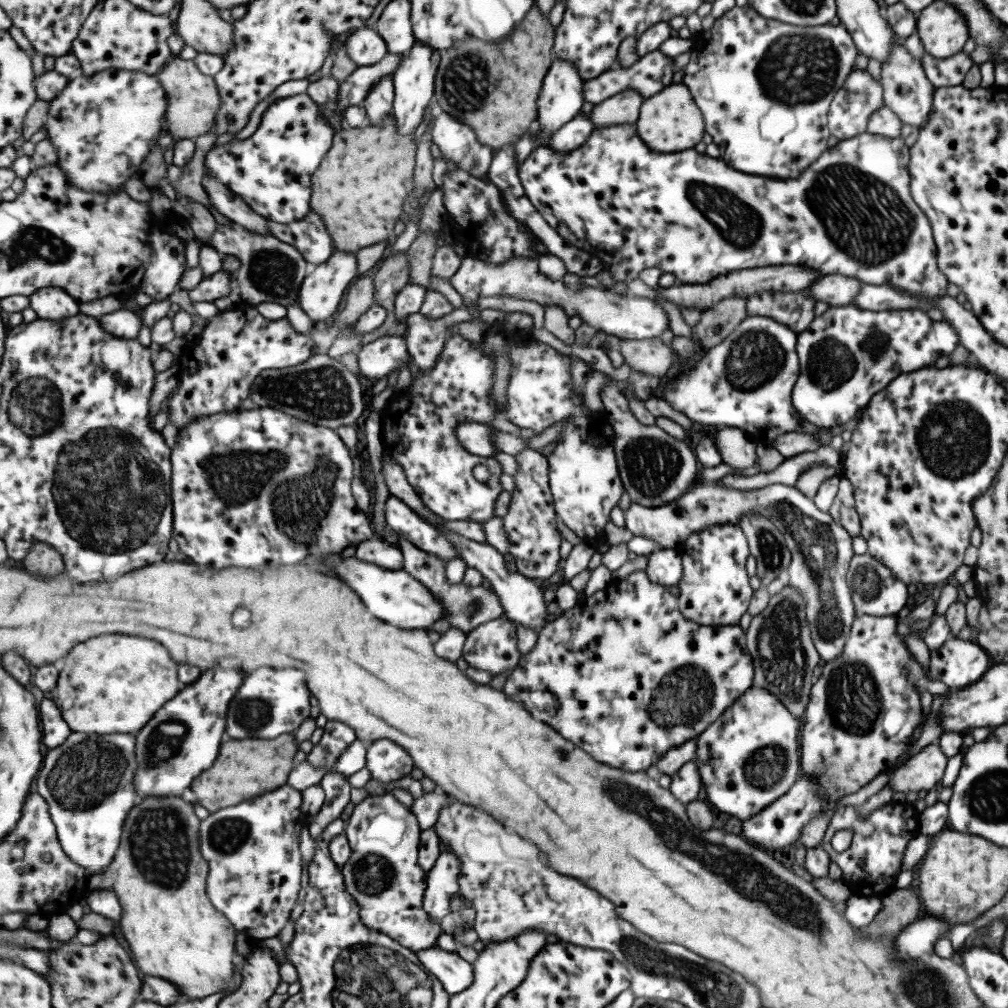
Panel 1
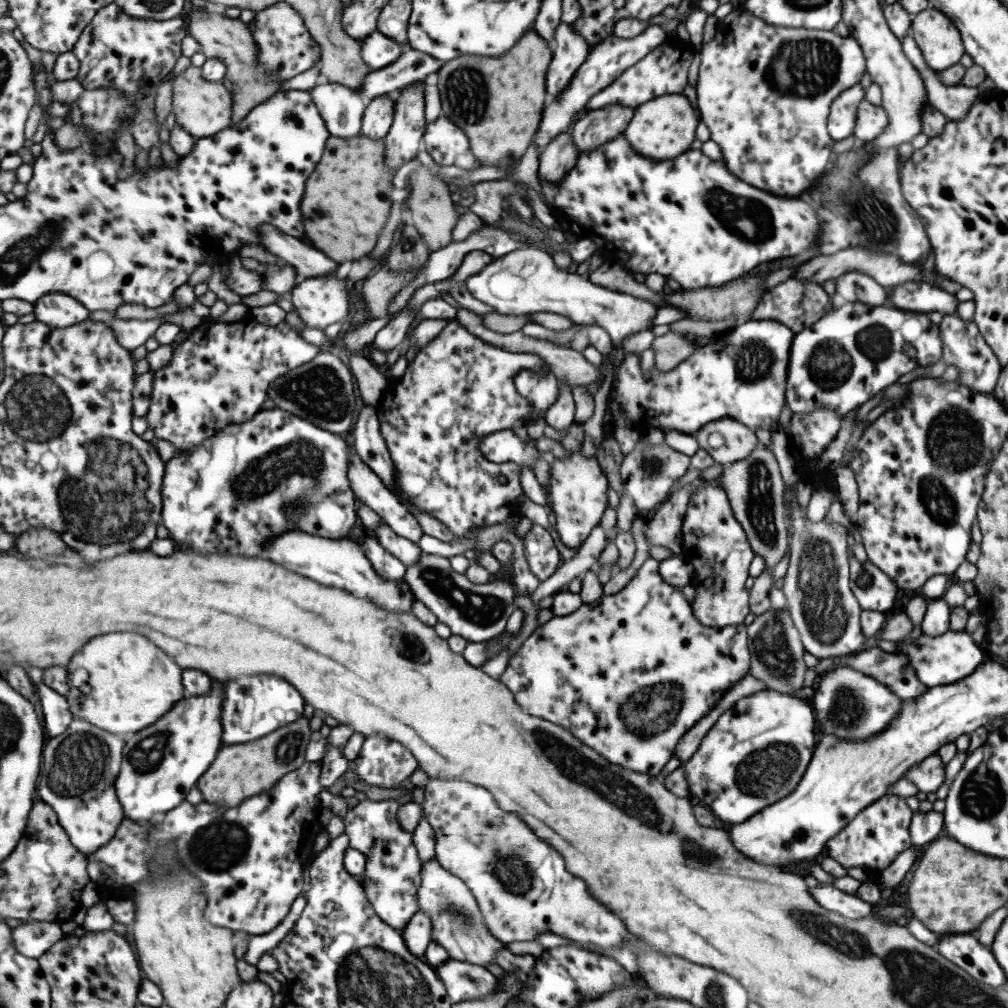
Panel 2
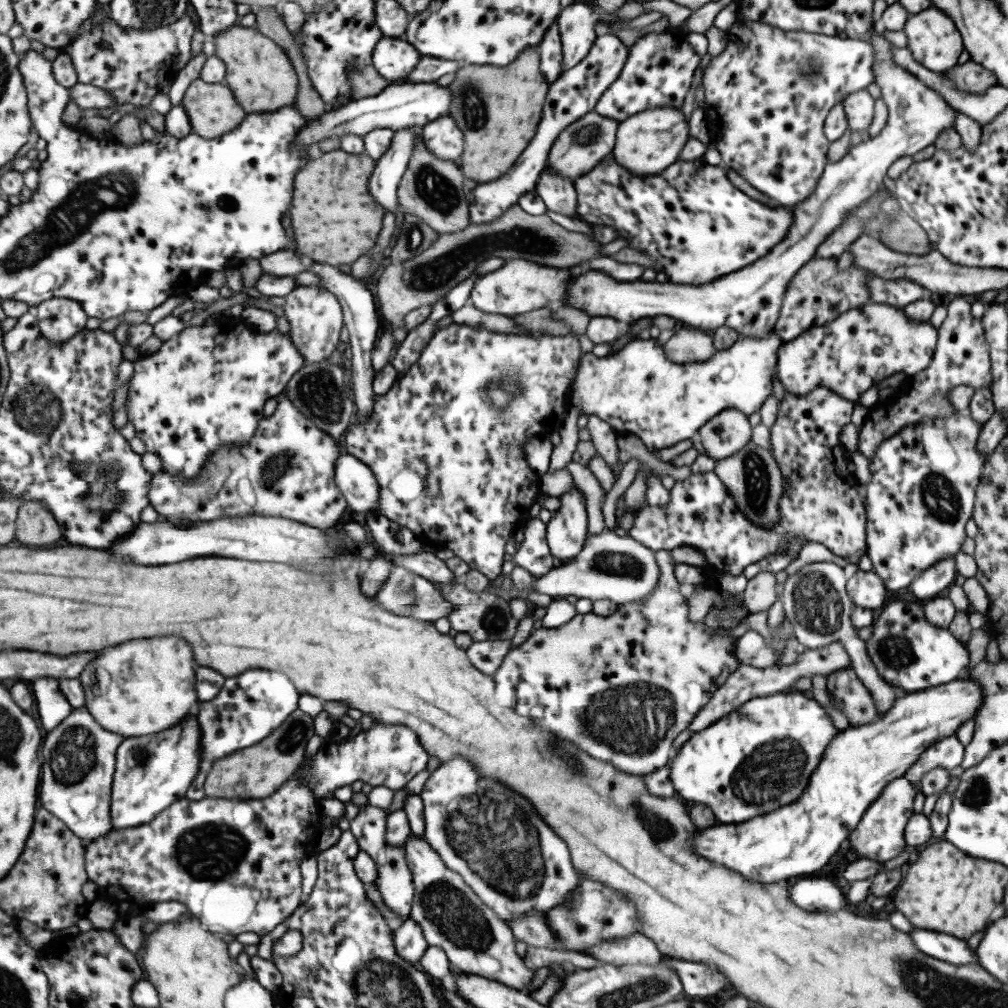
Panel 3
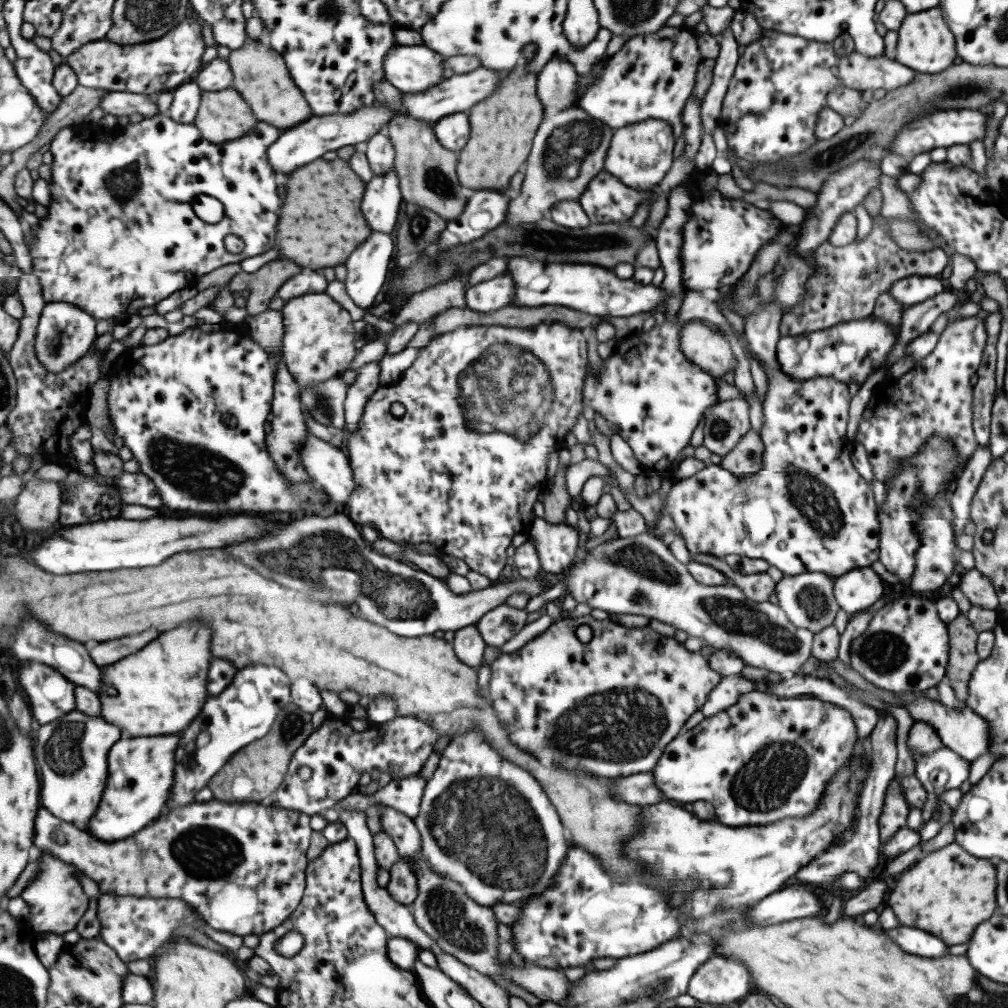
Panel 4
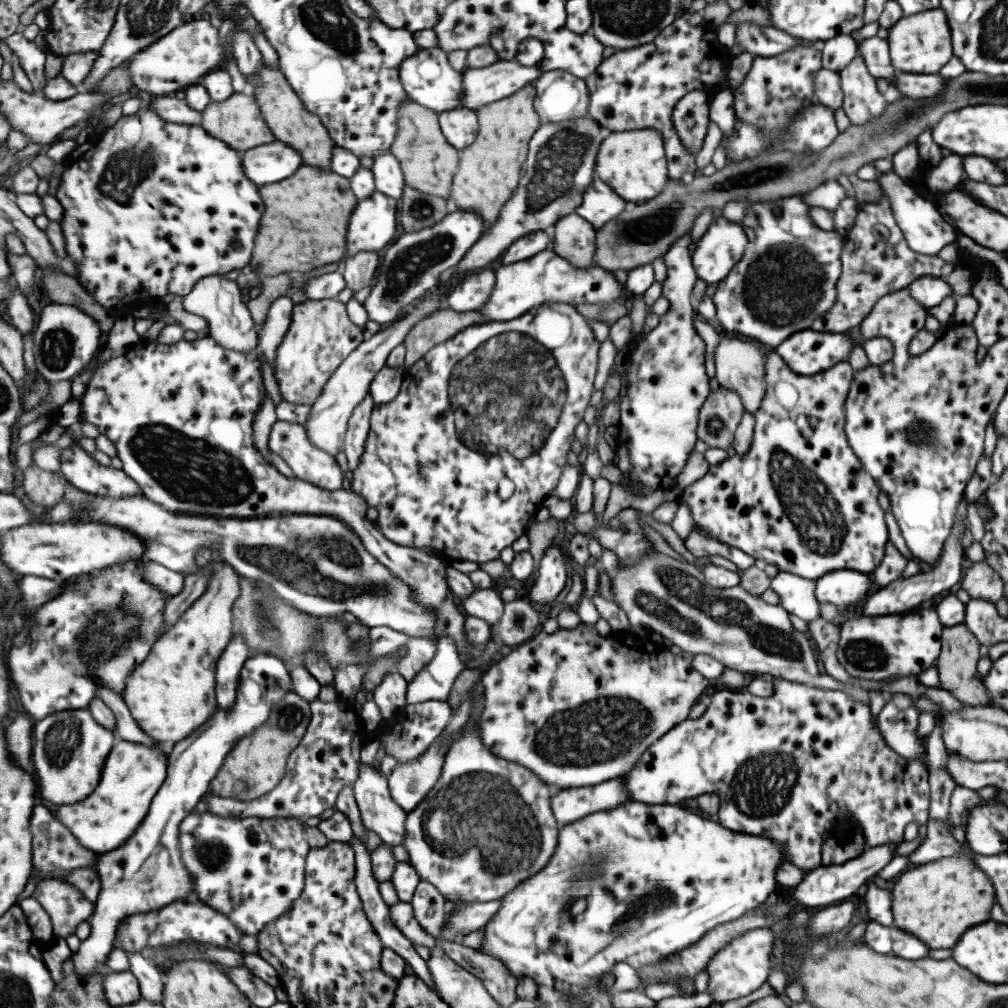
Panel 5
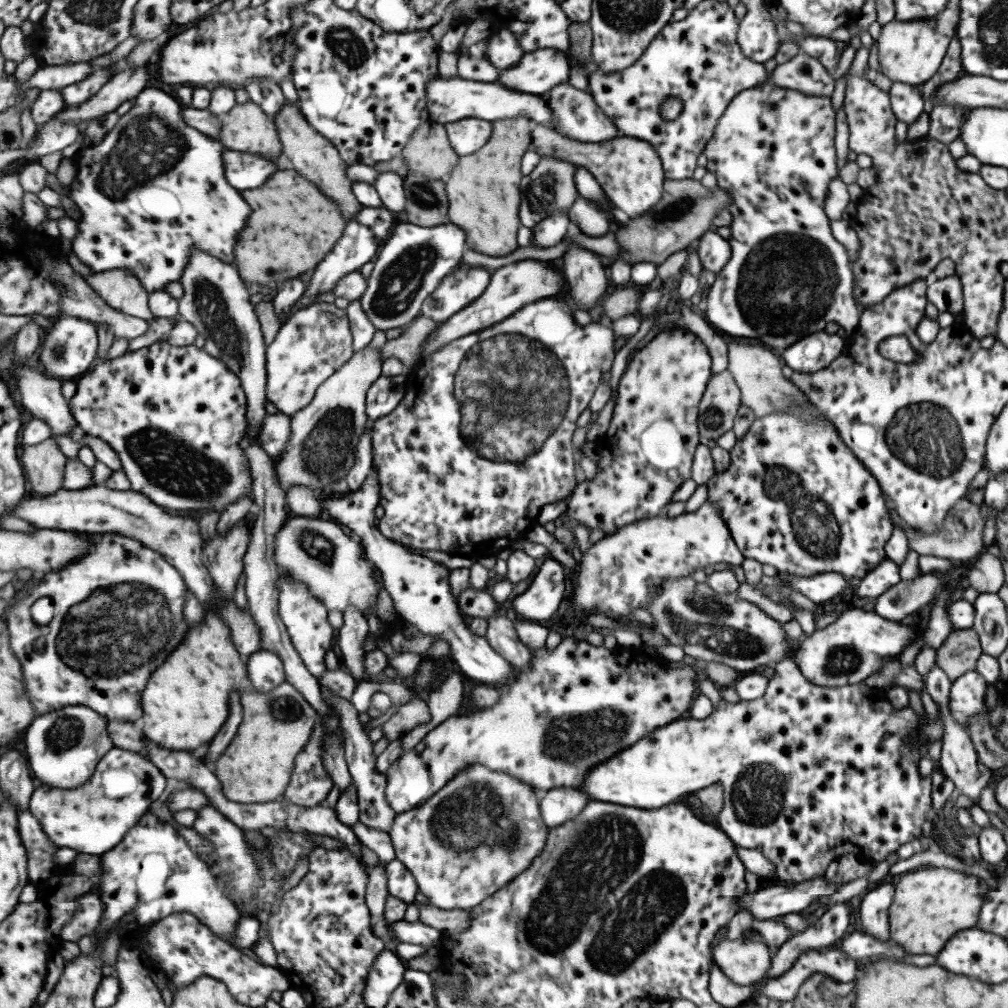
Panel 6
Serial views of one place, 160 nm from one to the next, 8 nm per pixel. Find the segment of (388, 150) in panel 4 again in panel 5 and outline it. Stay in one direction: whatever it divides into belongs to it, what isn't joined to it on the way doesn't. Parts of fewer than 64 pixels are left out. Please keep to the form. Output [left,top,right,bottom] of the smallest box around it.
[371,152,406,199]

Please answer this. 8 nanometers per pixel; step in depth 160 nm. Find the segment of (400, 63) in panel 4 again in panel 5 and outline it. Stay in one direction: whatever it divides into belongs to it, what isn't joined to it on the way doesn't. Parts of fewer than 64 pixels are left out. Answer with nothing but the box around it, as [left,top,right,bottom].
[401,47,467,114]

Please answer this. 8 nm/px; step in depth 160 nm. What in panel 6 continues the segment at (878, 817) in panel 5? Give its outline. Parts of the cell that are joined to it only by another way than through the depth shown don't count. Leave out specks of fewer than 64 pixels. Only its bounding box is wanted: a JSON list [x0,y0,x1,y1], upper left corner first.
[575,659,932,883]

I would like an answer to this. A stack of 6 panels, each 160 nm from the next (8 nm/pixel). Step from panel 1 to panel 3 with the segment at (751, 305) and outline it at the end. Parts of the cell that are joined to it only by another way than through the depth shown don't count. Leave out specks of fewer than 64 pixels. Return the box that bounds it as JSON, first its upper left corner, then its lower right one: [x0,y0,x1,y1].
[774,256,875,341]

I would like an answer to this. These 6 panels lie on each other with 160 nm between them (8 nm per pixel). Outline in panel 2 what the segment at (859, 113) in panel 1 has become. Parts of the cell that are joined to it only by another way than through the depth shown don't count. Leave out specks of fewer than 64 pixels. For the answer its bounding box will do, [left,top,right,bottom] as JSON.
[826,83,864,140]

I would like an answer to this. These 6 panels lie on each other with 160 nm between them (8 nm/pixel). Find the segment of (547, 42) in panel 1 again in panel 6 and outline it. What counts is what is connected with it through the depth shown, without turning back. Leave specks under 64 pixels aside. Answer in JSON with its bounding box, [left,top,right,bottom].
[446,117,535,258]

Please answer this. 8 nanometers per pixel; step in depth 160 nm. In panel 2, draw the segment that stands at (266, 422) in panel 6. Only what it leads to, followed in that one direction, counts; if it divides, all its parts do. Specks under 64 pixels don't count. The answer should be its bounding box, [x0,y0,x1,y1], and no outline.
[349,454,424,543]

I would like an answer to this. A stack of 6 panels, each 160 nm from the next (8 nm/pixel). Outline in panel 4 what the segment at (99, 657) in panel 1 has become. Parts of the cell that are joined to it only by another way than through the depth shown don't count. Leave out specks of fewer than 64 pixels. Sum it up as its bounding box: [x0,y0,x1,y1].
[100,624,212,738]

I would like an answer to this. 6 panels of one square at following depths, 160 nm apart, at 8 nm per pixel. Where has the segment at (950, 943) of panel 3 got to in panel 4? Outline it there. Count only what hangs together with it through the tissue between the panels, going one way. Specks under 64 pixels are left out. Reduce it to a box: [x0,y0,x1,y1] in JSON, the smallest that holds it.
[886,926,948,958]

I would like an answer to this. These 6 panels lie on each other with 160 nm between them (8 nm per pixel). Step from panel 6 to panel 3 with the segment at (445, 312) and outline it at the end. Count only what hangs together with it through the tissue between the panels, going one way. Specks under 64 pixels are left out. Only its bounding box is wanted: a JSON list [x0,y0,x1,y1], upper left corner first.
[470,259,569,317]

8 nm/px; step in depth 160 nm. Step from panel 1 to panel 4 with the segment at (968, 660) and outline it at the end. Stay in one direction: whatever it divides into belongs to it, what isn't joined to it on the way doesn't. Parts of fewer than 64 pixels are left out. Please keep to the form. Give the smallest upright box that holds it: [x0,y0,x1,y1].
[848,598,948,693]

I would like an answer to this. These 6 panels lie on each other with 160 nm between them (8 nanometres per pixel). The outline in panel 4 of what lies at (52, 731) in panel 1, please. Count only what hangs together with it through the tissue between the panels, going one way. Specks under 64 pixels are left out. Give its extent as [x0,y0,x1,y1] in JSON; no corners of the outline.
[19,662,77,727]

